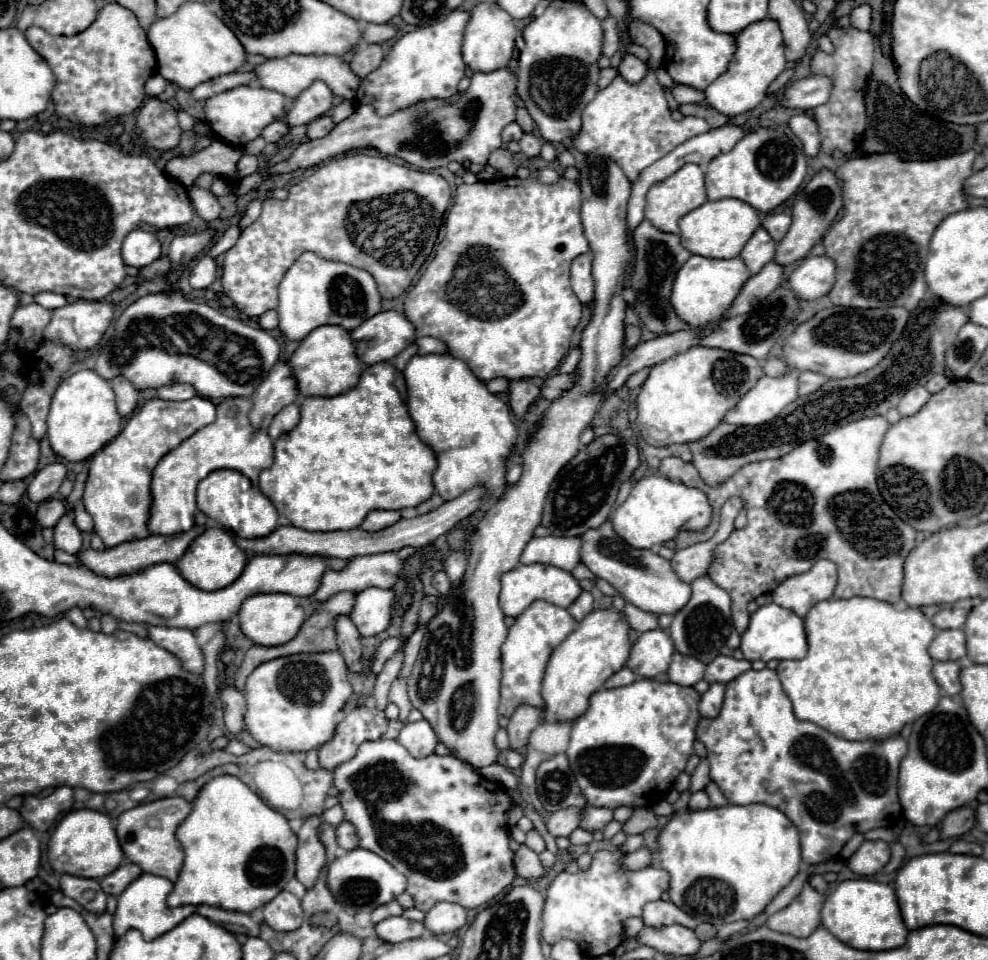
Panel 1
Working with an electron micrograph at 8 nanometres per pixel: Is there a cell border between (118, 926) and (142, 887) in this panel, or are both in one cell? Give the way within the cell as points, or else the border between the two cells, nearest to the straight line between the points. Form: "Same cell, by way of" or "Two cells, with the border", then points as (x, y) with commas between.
Same cell, by way of (123, 913)

